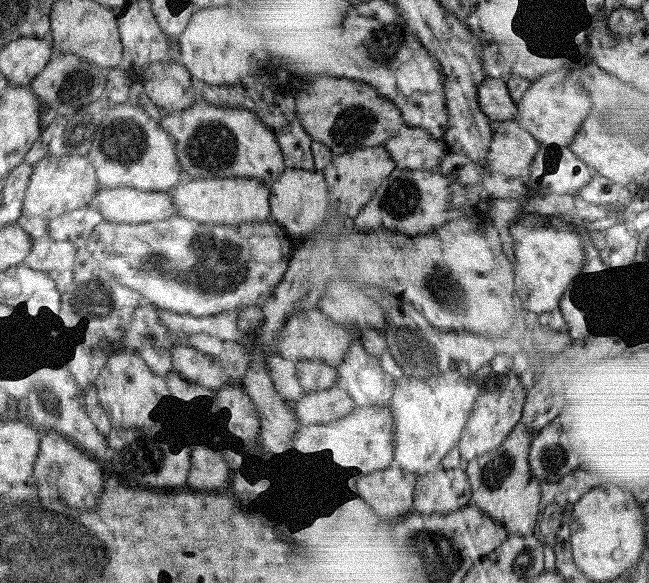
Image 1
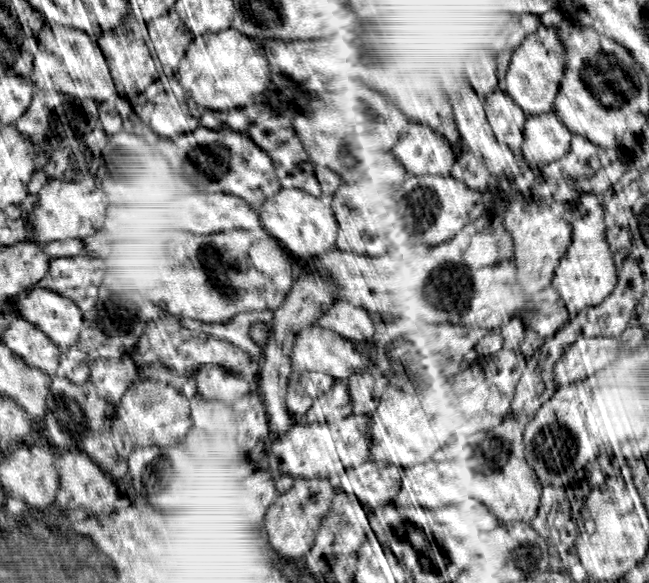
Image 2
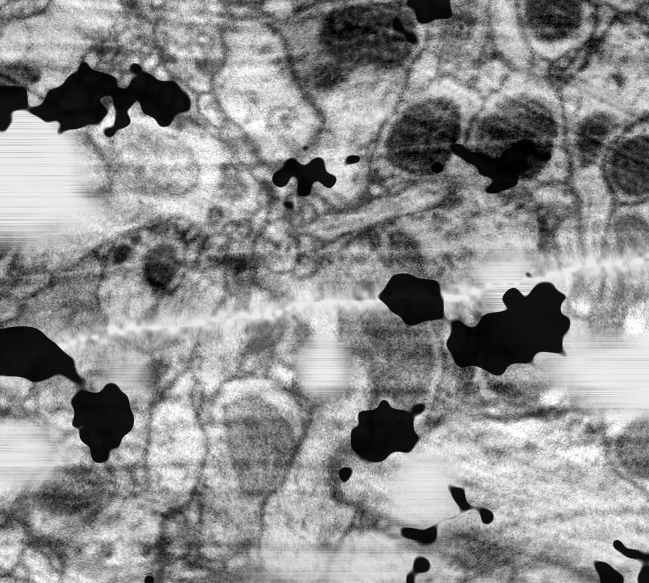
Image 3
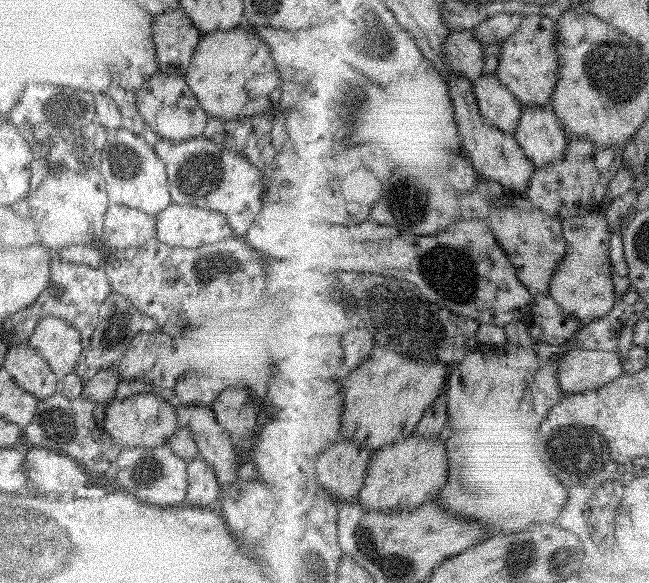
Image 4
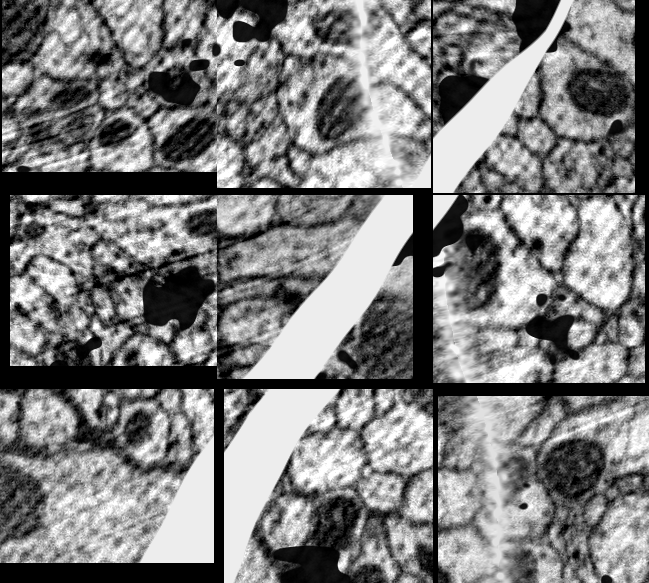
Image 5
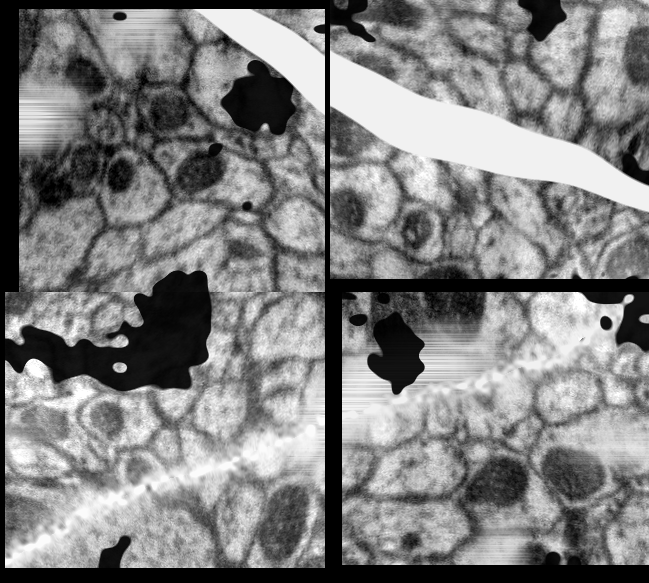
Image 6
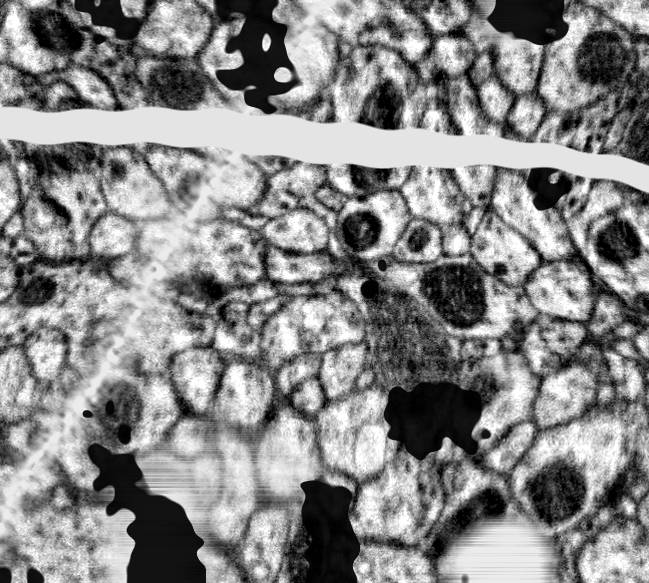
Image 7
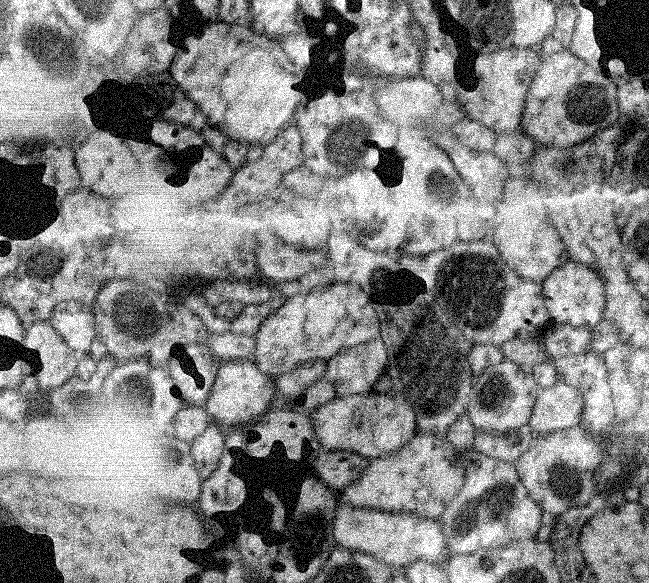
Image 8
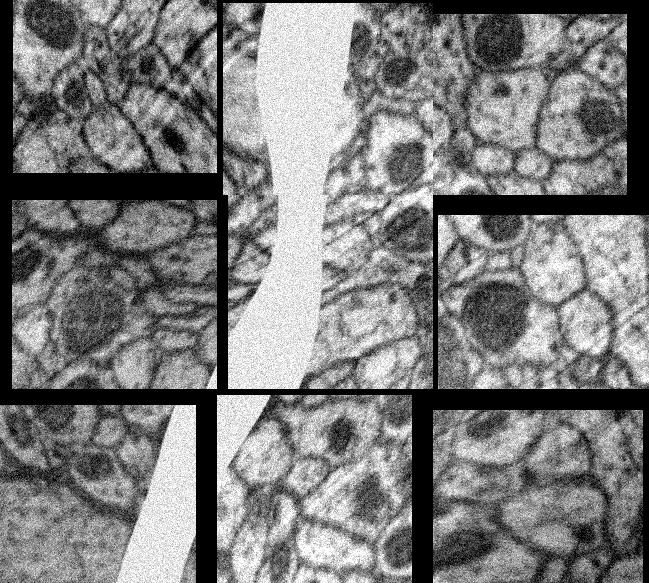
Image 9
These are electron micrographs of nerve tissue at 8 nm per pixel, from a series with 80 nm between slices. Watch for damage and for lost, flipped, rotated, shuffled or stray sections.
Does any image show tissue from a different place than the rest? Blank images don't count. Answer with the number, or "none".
3

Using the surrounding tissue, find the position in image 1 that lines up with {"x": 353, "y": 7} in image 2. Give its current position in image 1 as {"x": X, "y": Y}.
{"x": 364, "y": 18}

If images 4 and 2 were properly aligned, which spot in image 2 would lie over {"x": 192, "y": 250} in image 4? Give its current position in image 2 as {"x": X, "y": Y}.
{"x": 201, "y": 236}

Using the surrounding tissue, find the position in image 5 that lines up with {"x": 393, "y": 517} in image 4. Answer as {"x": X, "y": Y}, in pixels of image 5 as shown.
{"x": 443, "y": 532}

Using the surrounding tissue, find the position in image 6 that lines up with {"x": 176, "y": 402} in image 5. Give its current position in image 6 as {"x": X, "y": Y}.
{"x": 174, "y": 448}

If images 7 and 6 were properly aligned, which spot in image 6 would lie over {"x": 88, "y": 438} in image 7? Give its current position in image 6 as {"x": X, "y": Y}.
{"x": 85, "y": 438}

